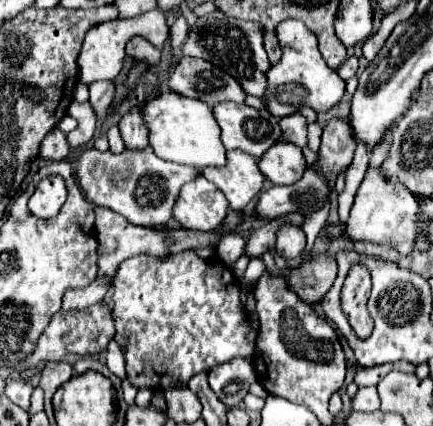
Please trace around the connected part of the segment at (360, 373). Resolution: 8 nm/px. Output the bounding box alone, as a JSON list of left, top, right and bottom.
[355,361,415,387]

